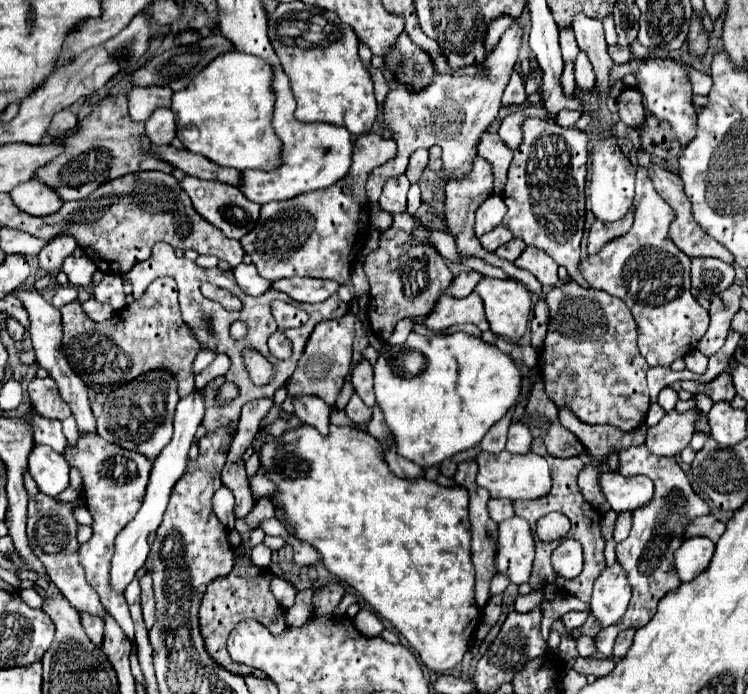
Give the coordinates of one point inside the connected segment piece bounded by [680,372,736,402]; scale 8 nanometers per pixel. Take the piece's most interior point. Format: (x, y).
(721, 389)

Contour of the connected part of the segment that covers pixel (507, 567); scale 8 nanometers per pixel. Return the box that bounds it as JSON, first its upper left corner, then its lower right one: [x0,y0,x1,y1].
[496,516,534,584]

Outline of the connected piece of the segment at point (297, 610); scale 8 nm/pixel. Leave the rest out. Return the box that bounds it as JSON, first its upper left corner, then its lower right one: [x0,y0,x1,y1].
[286,590,312,626]

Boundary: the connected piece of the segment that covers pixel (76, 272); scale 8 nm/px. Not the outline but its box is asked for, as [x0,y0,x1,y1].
[62,255,96,286]

